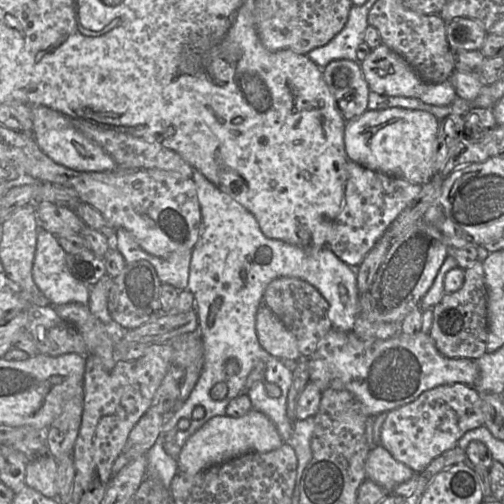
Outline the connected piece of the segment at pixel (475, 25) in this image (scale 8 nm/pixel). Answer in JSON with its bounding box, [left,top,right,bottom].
[446,17,487,50]

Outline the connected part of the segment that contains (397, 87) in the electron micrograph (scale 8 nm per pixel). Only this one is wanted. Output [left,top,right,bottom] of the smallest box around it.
[359,44,427,98]

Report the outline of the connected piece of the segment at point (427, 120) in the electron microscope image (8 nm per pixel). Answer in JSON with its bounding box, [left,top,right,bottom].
[344,108,439,185]

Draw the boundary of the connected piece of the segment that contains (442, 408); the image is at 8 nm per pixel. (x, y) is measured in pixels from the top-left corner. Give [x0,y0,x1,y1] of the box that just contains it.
[380,383,484,474]

